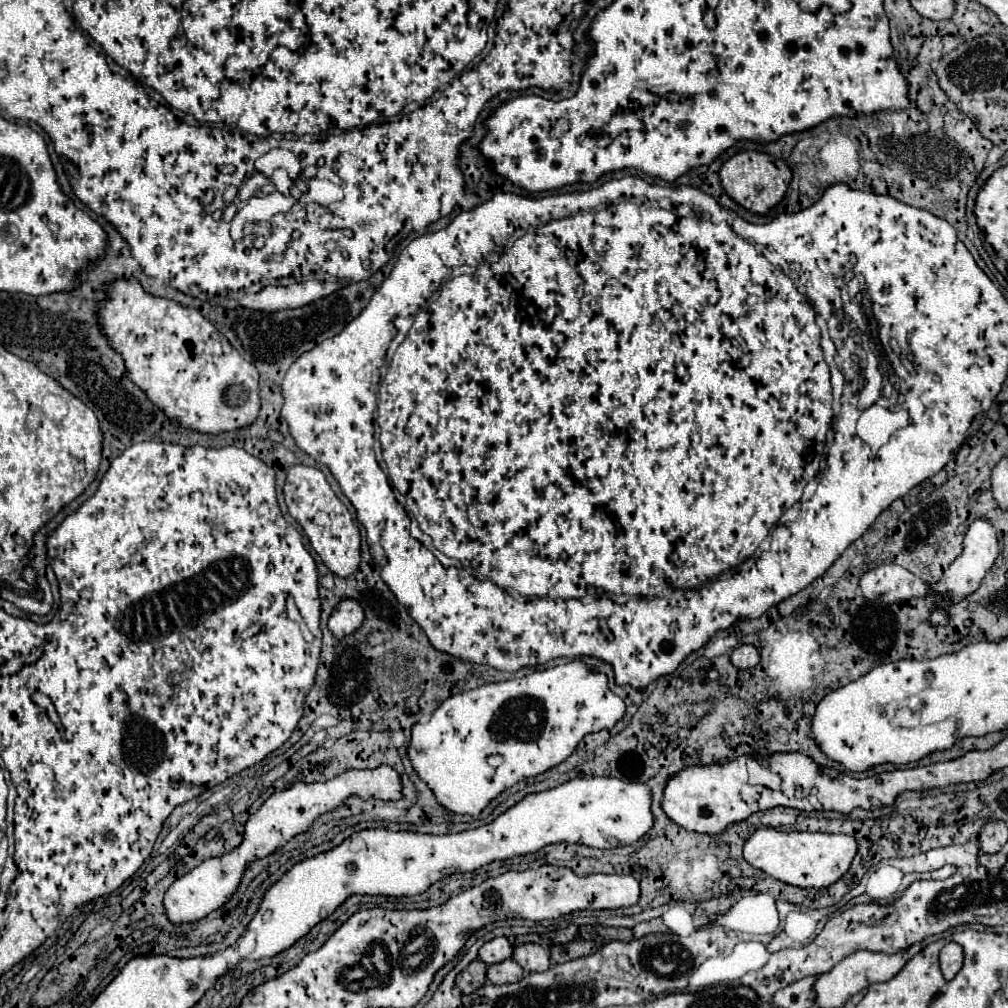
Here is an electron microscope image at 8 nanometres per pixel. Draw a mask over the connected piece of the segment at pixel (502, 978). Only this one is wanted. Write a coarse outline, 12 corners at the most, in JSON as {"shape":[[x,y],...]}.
{"shape":[[507,959],[487,967],[495,985],[515,983],[523,969]]}

